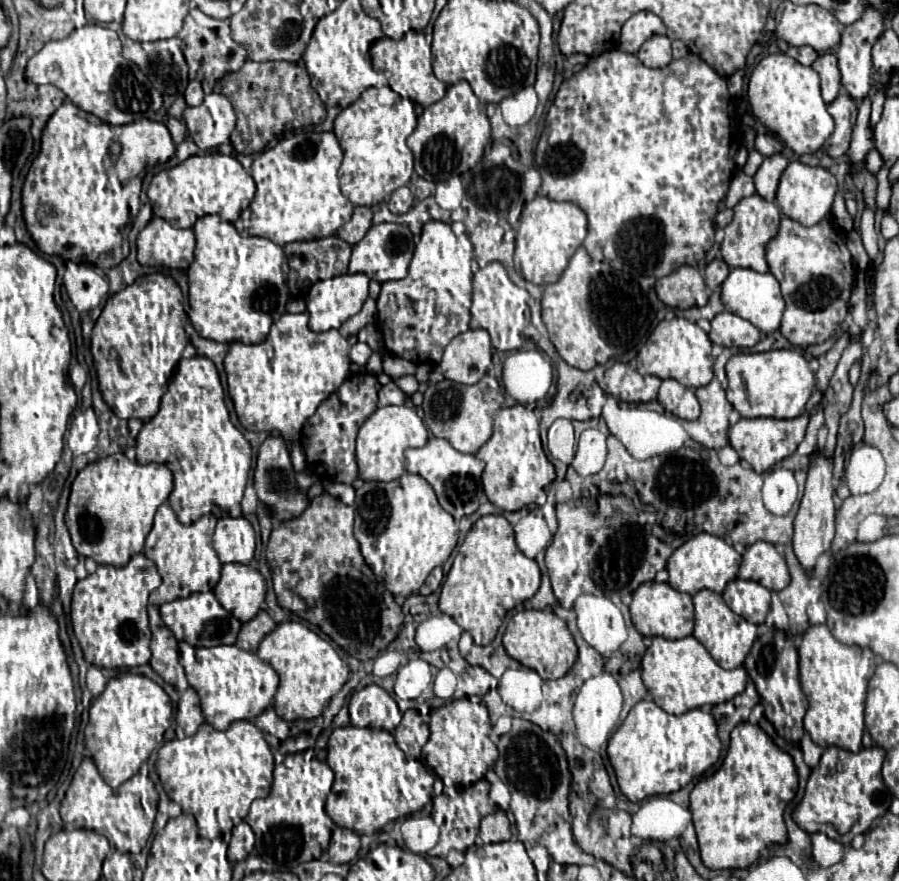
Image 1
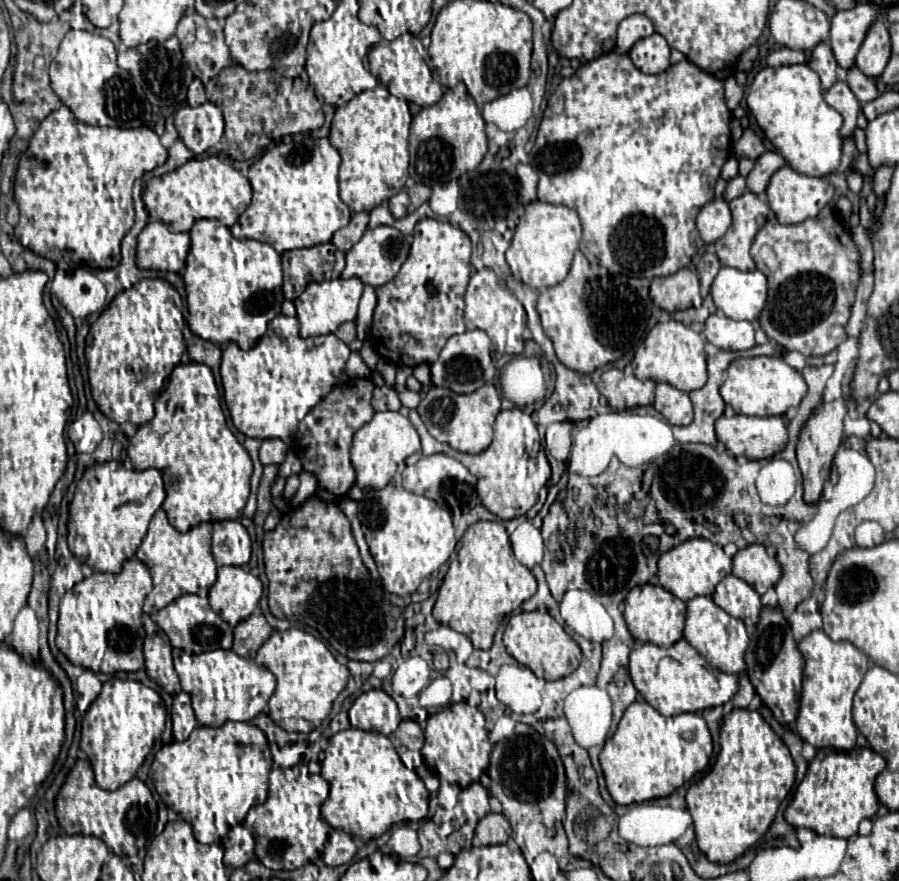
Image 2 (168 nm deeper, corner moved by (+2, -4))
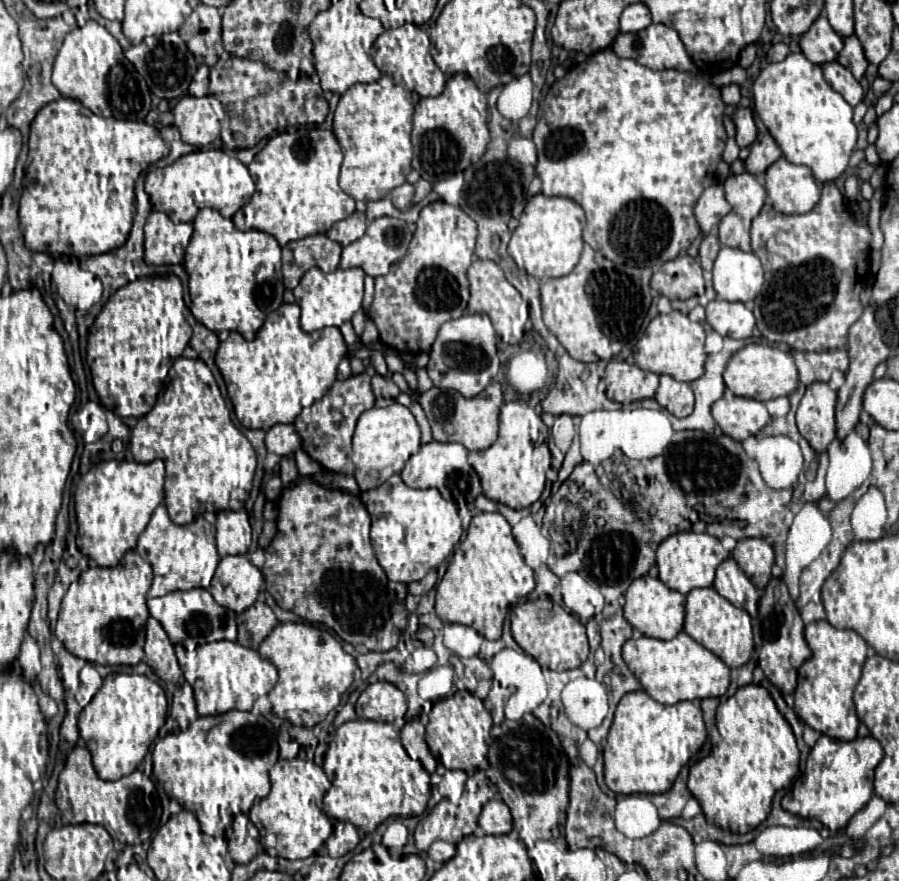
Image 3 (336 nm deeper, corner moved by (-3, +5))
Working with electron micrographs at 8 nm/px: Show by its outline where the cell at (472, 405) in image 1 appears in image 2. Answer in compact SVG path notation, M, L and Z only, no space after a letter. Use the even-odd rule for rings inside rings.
M485 384L471 394L455 394L451 390L433 386L417 406L423 424L427 426L429 434L435 440L447 442L453 450L467 454L479 454L491 444L493 422L499 410L501 410L501 398L493 384Z

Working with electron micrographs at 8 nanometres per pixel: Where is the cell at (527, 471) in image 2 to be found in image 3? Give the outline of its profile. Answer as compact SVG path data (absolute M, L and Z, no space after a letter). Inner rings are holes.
M537 394L528 399L504 403L500 409L499 432L496 443L484 451L470 451L468 461L482 481L482 491L488 499L504 503L512 509L530 507L544 491L546 471L550 469L552 455L548 451L548 427L536 415L535 406L540 403Z

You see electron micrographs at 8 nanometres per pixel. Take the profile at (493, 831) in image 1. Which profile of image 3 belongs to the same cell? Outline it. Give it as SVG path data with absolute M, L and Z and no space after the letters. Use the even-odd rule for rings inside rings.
M492 799L482 807L478 818L478 835L504 835L512 829L512 815L502 799Z

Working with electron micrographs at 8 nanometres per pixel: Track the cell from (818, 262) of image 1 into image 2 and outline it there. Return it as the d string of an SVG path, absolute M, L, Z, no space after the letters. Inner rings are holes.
M833 208L831 220L827 214L827 224L821 216L791 226L779 224L775 218L769 218L755 236L751 256L769 282L767 304L765 310L761 310L757 322L771 342L781 344L787 350L797 350L803 356L825 356L847 338L845 326L855 302L861 266L859 248ZM763 246L769 246L773 250L777 264L767 266L763 262Z

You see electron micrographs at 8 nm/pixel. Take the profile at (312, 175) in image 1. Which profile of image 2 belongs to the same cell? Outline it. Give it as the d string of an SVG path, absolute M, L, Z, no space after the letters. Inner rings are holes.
M309 134L289 136L287 140L279 142L271 150L267 150L255 164L249 168L249 182L253 186L253 200L249 208L239 217L231 227L231 233L236 239L253 239L265 244L271 244L279 254L295 248L309 248L323 242L329 242L331 236L349 224L351 210L339 198L337 190L337 172L339 172L341 156L331 146L327 138L311 138Z

